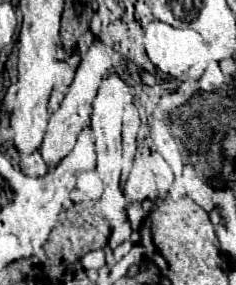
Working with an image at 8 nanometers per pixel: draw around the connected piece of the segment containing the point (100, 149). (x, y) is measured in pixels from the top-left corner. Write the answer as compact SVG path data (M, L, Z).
M109 74L103 78L103 82L99 82L99 90L97 96L93 100L93 120L91 120L91 130L93 130L93 138L95 138L95 154L97 154L97 164L95 164L95 172L99 174L99 178L103 180L103 196L101 196L101 210L109 216L109 220L113 224L119 222L121 214L127 208L127 198L123 196L121 188L119 188L119 178L121 178L122 170L122 144L121 144L121 126L123 126L123 110L127 104L133 102L133 94L131 88L117 78L115 74Z

